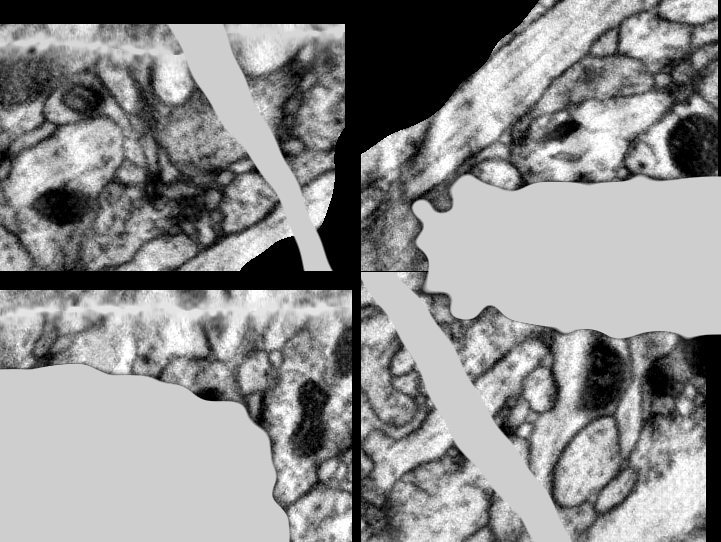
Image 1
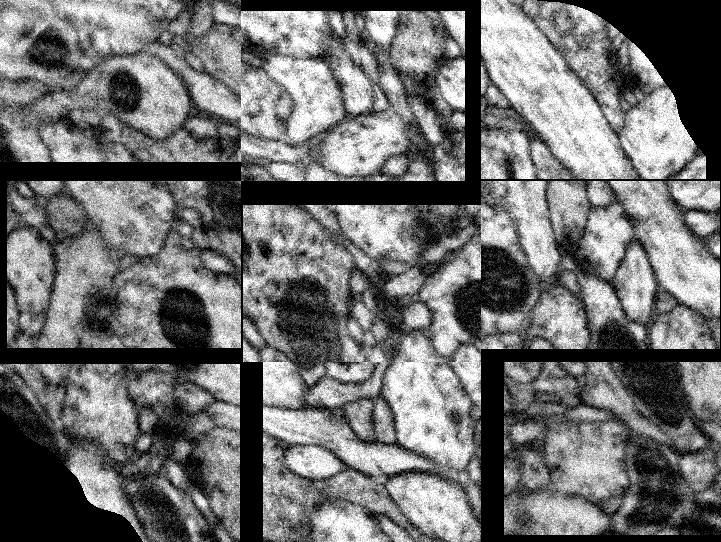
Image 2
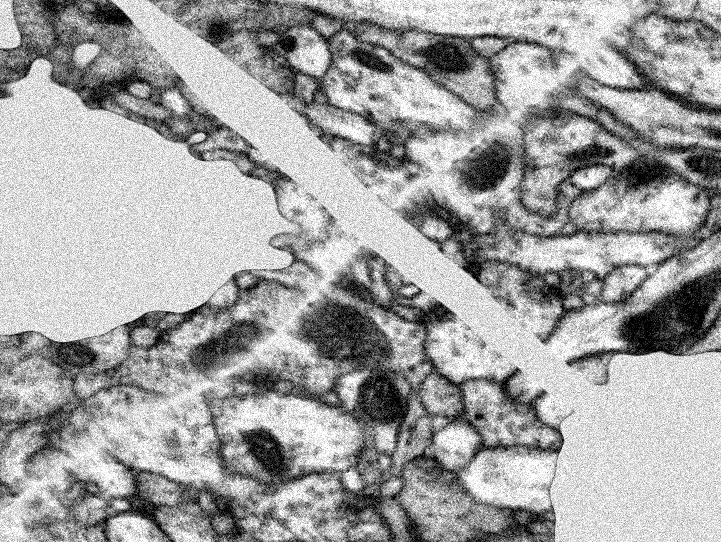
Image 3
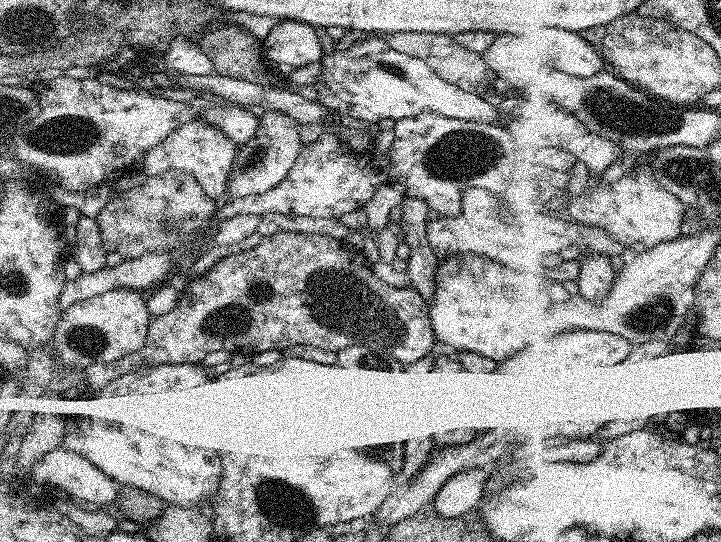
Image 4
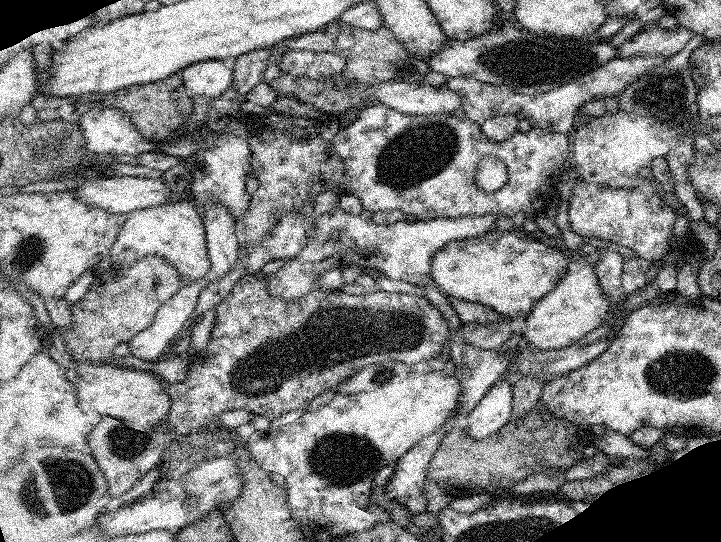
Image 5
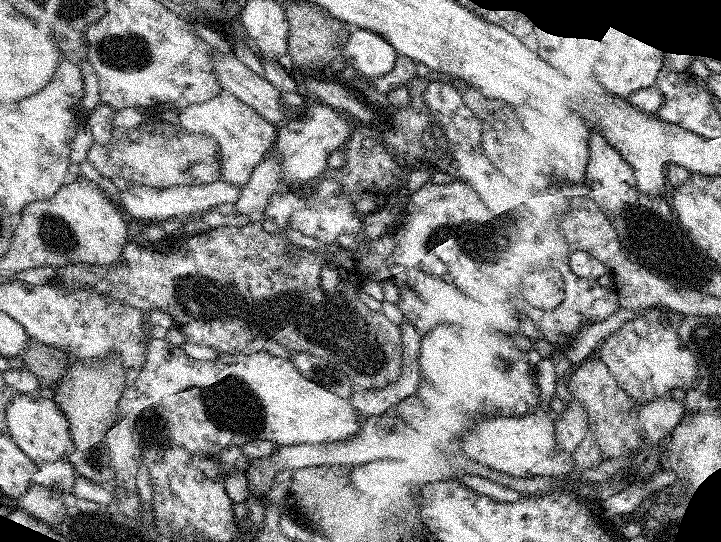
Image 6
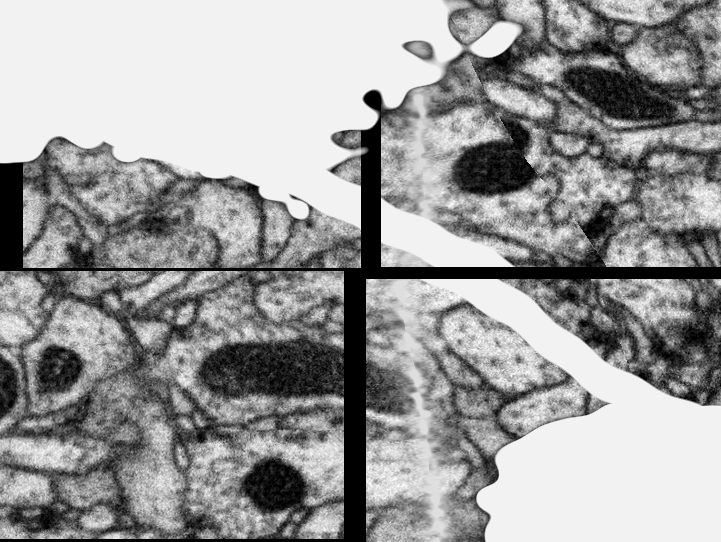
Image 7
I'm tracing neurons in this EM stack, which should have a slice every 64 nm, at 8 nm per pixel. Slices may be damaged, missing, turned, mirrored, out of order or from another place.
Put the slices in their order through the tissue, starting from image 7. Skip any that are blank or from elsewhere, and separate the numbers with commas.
7, 5, 6, 2, 4, 1, 3

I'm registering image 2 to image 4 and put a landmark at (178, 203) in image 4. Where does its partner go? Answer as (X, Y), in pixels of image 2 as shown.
(262, 110)

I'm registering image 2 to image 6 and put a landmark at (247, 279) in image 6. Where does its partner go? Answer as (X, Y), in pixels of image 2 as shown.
(277, 251)

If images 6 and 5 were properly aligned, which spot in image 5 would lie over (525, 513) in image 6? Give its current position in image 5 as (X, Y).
(631, 348)

